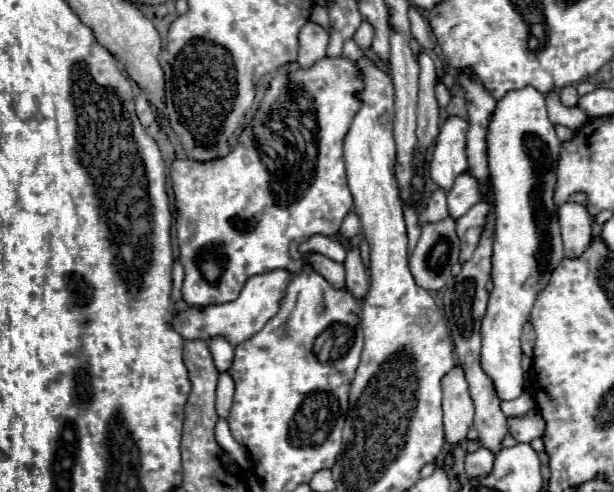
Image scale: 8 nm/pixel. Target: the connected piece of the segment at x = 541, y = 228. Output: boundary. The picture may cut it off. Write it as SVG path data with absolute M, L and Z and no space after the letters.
M534 87L510 91L498 101L488 129L490 185L496 213L492 255L494 289L480 329L480 367L492 379L501 401L515 399L524 391L524 373L520 367L522 327L530 317L536 297L550 283L554 267L564 259L558 205L554 203L560 147L562 143L546 115L544 95Z

